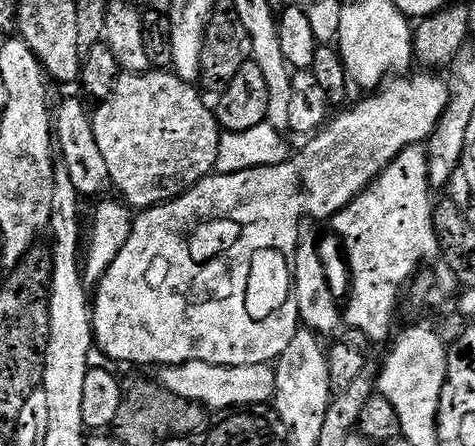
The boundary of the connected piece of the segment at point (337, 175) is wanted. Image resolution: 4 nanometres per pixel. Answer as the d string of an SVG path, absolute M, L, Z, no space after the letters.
M422 72L426 74L414 74L409 76L394 76L389 79L377 92L366 96L363 102L358 102L347 114L331 117L326 125L309 139L310 142L302 151L281 162L279 166L261 166L235 174L219 174L217 172L209 178L201 178L196 185L185 194L175 198L172 202L163 202L161 206L151 206L143 209L134 219L134 227L128 236L128 244L112 260L108 272L99 280L96 293L92 298L92 317L94 319L94 341L96 346L106 353L118 364L123 362L135 362L138 366L183 366L186 362L203 362L204 364L216 364L217 366L247 366L248 364L273 363L288 348L292 336L300 328L298 317L298 305L294 295L294 272L289 265L282 266L279 270L266 270L266 258L275 258L276 261L293 263L294 253L298 247L298 235L304 229L302 218L326 218L333 219L346 205L353 200L361 190L366 189L378 173L400 152L404 152L406 146L417 146L425 143L434 135L434 129L438 122L446 115L446 109L450 103L448 88L445 81L437 73Z

